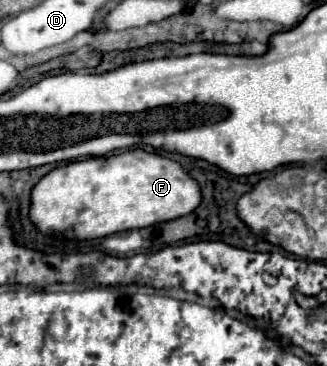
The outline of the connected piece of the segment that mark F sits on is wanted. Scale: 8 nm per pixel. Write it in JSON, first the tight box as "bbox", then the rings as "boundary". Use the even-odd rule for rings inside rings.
{"bbox":[31,148,201,238],"boundary":[[[141,148],[115,156],[87,158],[51,170],[31,192],[31,222],[45,234],[79,230],[81,238],[147,228],[191,214],[201,204],[201,188],[183,166]]]}

